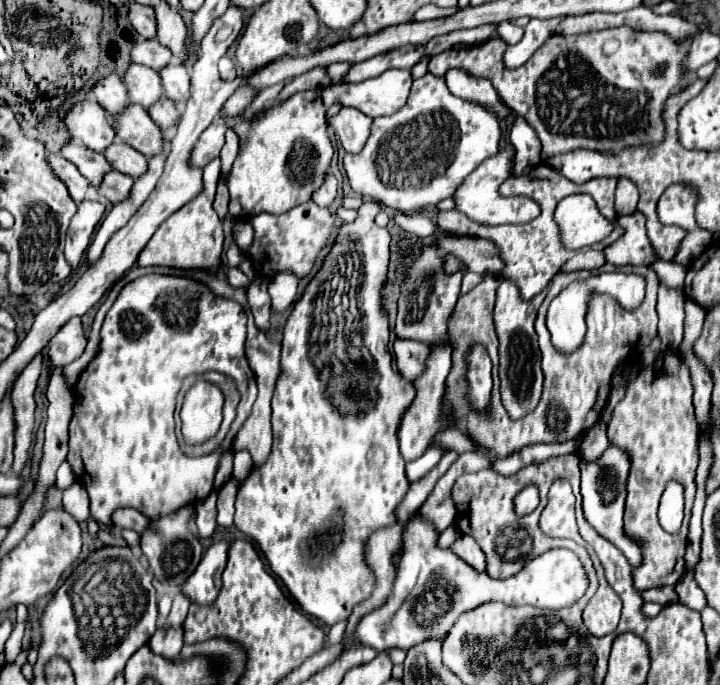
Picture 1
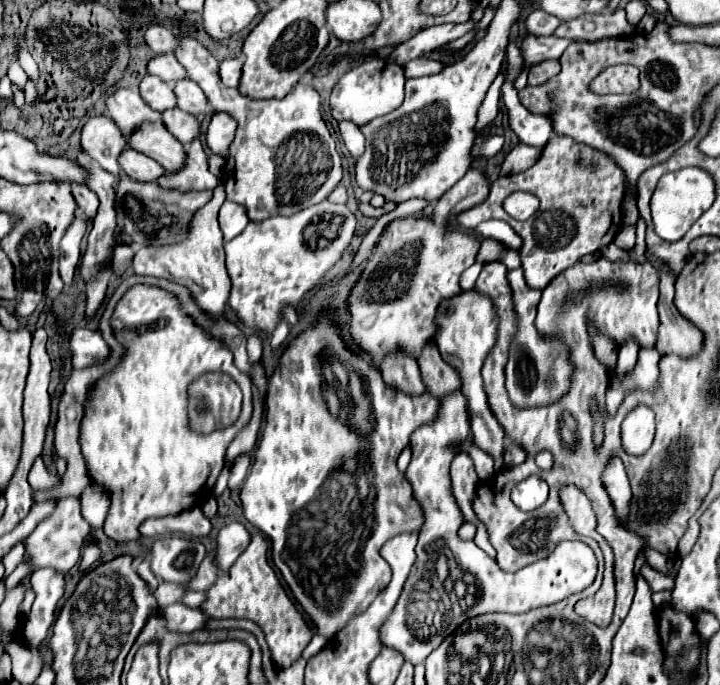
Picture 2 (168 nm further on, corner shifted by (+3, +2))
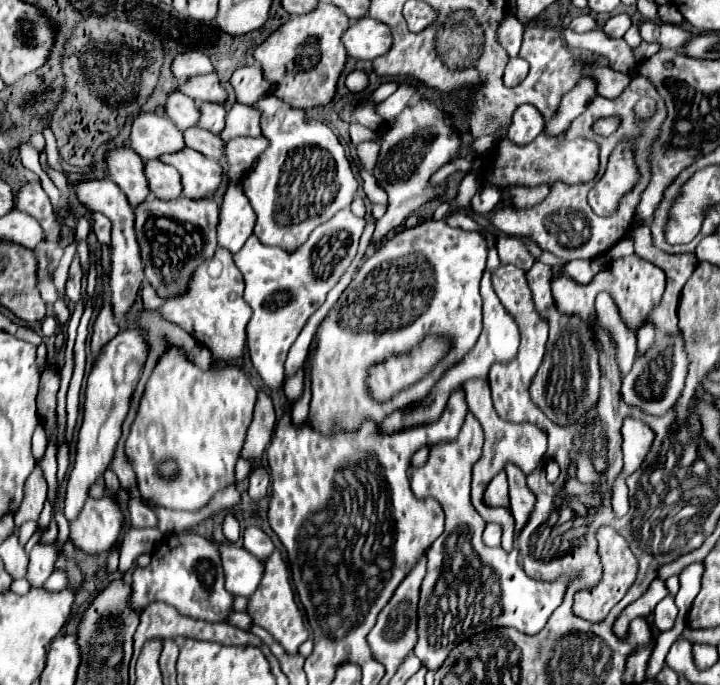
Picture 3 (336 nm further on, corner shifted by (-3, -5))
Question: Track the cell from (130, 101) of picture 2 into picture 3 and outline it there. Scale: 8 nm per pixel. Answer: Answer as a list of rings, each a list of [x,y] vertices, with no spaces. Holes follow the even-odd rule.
[[[153,112],[139,114],[131,128],[129,146],[145,160],[157,160],[161,154],[177,152],[185,148],[183,132],[173,126],[167,116]]]

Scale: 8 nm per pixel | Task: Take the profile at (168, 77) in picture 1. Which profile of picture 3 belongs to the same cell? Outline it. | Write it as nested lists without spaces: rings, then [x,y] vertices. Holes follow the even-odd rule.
[[[201,104],[201,120],[199,120],[199,126],[213,132],[213,134],[219,134],[223,128],[225,128],[225,118],[227,118],[227,110],[225,106],[221,104]]]

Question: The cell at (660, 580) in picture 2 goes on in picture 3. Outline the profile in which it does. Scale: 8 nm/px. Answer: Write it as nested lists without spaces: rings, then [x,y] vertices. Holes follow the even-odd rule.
[[[666,596],[663,602],[659,602],[653,611],[654,624],[657,630],[671,630],[678,615],[678,608],[674,597]]]

